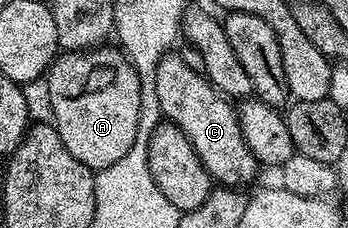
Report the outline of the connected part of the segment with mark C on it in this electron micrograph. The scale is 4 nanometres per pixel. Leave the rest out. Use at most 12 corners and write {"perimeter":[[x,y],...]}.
{"perimeter":[[180,52],[159,59],[155,95],[218,186],[259,162],[236,108]]}

